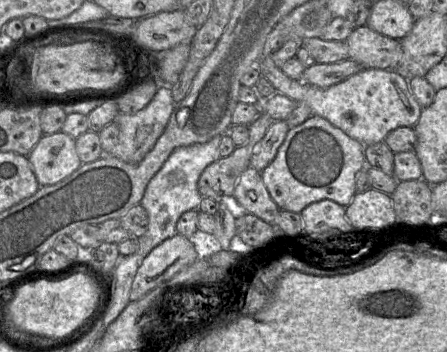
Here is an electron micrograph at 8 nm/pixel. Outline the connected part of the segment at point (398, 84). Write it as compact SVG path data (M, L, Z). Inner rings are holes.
M270 55L261 56L257 67L260 75L269 80L277 93L306 103L312 114L325 118L363 145L382 142L390 131L399 127L414 127L423 109L410 90L408 79L396 70L362 68L337 84L320 88L289 78L275 65Z

